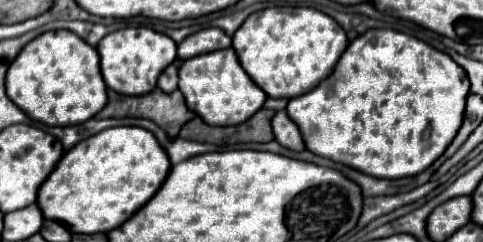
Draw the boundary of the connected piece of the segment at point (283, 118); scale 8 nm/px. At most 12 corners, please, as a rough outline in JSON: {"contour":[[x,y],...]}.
{"contour":[[287,111],[273,117],[275,139],[293,151],[305,149],[297,125]]}

